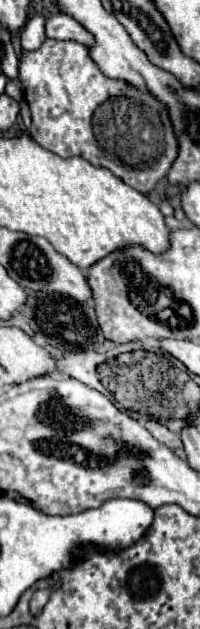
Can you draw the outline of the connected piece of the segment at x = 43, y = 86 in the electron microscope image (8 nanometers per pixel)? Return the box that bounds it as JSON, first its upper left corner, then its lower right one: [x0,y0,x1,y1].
[19,39,177,193]

